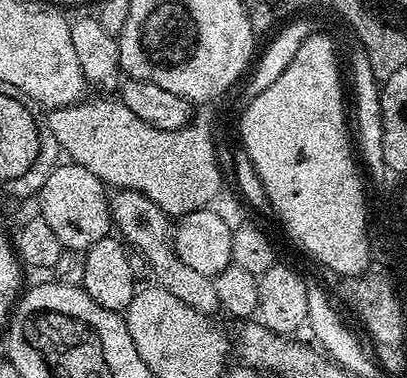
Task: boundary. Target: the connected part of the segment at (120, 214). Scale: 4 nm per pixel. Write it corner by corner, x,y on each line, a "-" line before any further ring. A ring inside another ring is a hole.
136,191
116,192
110,204
114,228
130,248
135,247
143,255
144,261
155,274
154,282
173,293
177,301
189,305
189,309
208,317
214,316
214,311
220,310
214,278
205,273
197,273
197,269
189,269
189,265
185,265
185,261
177,257
173,242
173,223
169,216
157,205
153,205
153,201

